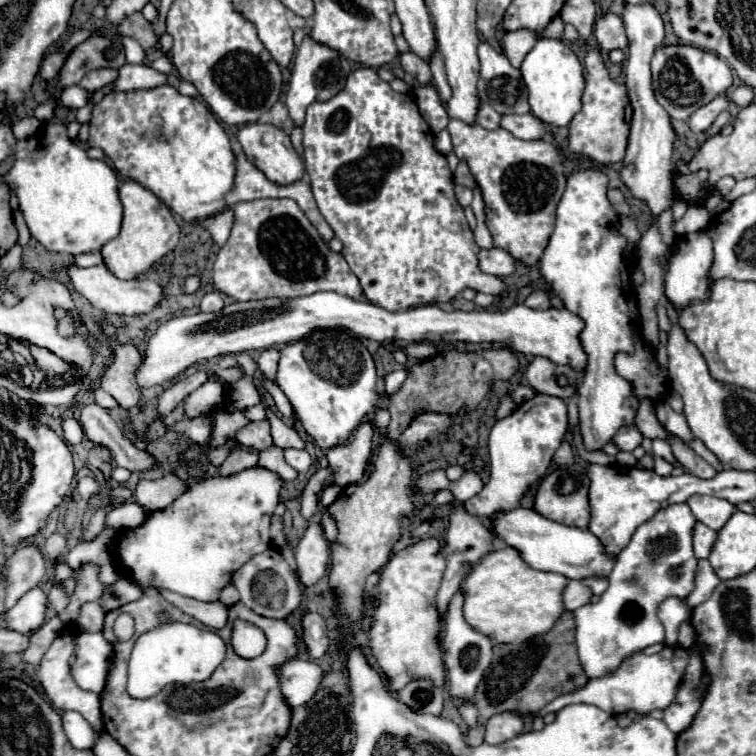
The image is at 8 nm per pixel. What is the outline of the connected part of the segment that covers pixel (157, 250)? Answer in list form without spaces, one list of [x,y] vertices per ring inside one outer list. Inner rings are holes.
[[[127,180],[119,188],[119,196],[125,208],[123,216],[123,228],[121,234],[113,240],[109,240],[101,254],[105,258],[107,268],[121,280],[137,278],[153,268],[163,256],[167,256],[179,242],[179,224],[175,222],[171,210],[145,186],[141,186],[135,180]]]

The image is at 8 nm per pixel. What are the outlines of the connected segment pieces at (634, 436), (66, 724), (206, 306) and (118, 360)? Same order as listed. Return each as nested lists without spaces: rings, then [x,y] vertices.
[[[623,426],[615,432],[613,436],[613,444],[619,448],[619,450],[627,450],[627,452],[633,452],[643,440],[643,434],[635,428],[635,426]]]
[[[75,710],[63,714],[63,728],[73,748],[87,750],[95,746],[95,730],[93,726]]]
[[[205,294],[203,300],[201,300],[201,312],[217,312],[221,310],[225,304],[223,304],[223,298],[221,294]]]
[[[105,326],[105,336],[111,344],[115,344],[115,360],[101,376],[101,388],[109,392],[123,410],[131,410],[141,400],[141,386],[135,378],[141,354],[133,344],[117,344],[115,334],[117,330],[113,326]]]

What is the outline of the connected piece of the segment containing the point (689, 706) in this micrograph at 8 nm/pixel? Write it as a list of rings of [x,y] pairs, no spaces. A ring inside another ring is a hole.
[[[691,652],[689,666],[683,676],[683,684],[679,686],[679,692],[677,692],[677,700],[665,710],[665,716],[663,716],[663,722],[675,734],[689,728],[689,722],[693,722],[701,706],[701,692],[699,692],[701,676],[703,676],[703,660],[701,656]]]

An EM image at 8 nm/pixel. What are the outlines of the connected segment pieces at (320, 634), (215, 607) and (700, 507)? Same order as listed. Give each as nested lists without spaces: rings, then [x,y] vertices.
[[[307,612],[303,616],[303,632],[305,632],[305,644],[309,648],[311,658],[321,658],[329,648],[329,636],[323,618],[319,614]]]
[[[157,588],[159,594],[173,606],[177,606],[179,610],[183,610],[185,614],[197,618],[199,622],[203,622],[209,628],[221,628],[227,624],[227,606],[221,602],[197,602],[193,598],[185,598],[181,594]]]
[[[695,494],[687,500],[687,506],[691,508],[693,516],[707,524],[713,530],[721,530],[725,526],[725,522],[731,518],[731,514],[735,512],[735,506],[729,504],[723,498],[715,498],[715,496],[701,496]]]

